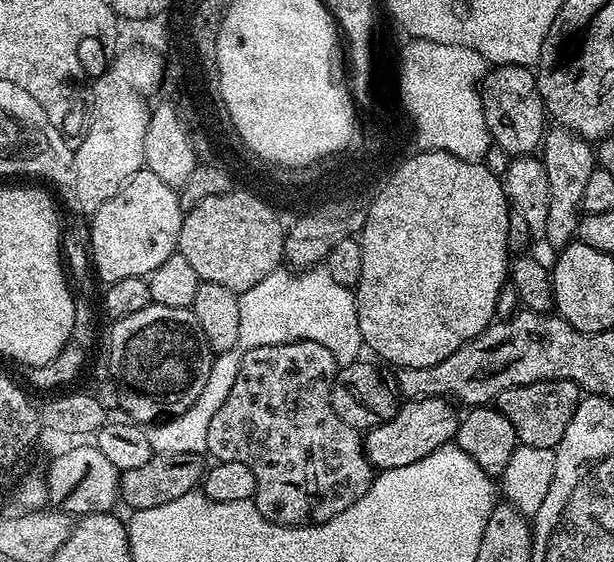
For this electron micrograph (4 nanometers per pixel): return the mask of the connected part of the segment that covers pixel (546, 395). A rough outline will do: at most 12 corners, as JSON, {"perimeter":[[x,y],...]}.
{"perimeter":[[570,380],[510,388],[494,406],[519,445],[555,448],[581,397]]}

